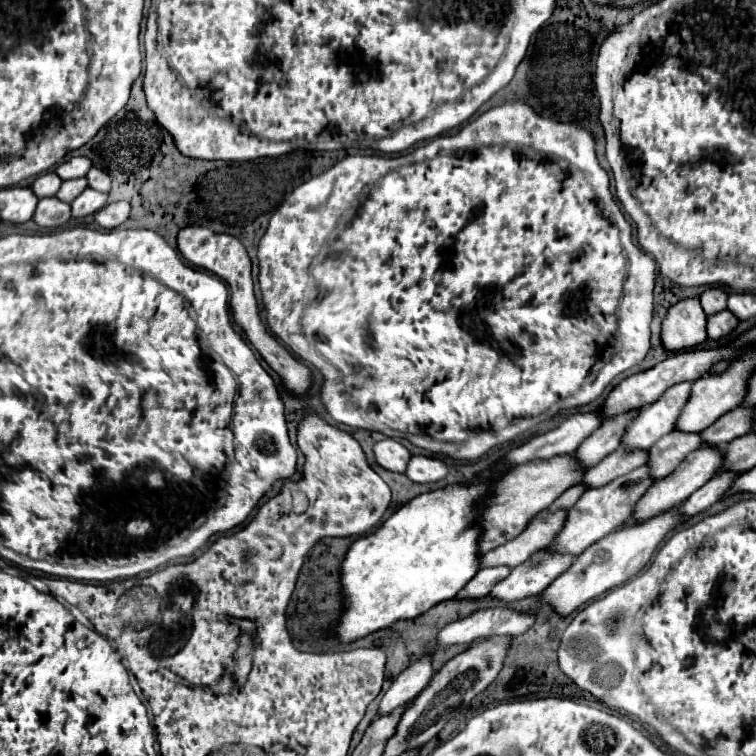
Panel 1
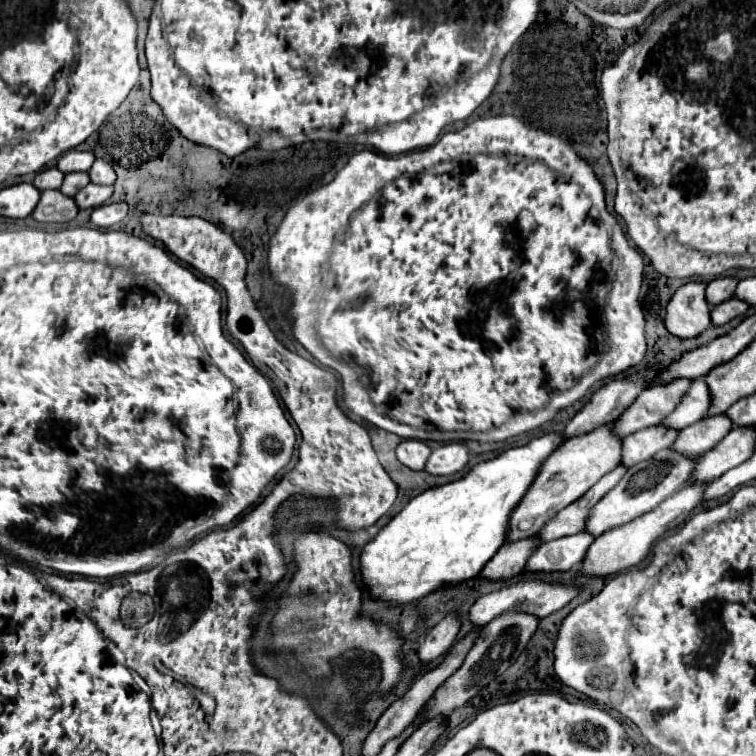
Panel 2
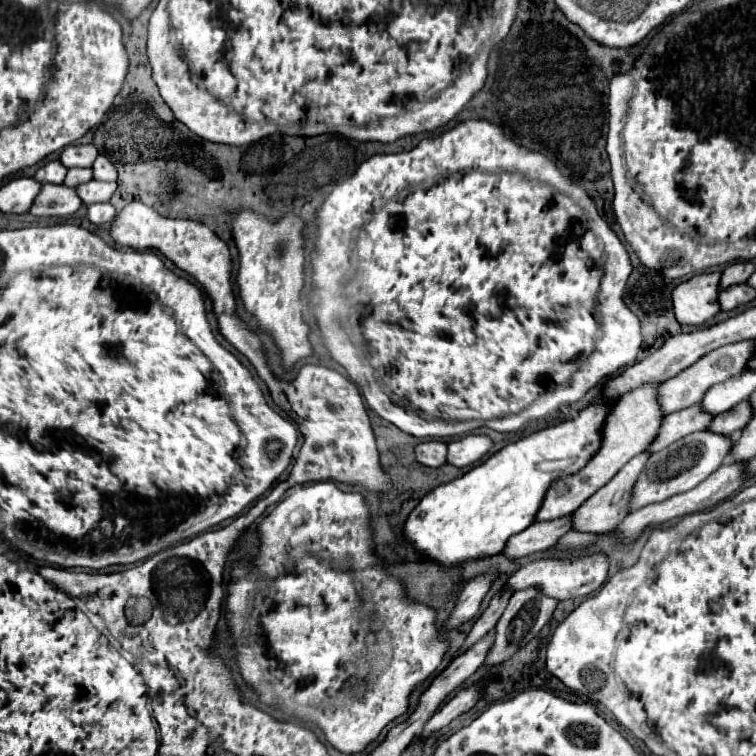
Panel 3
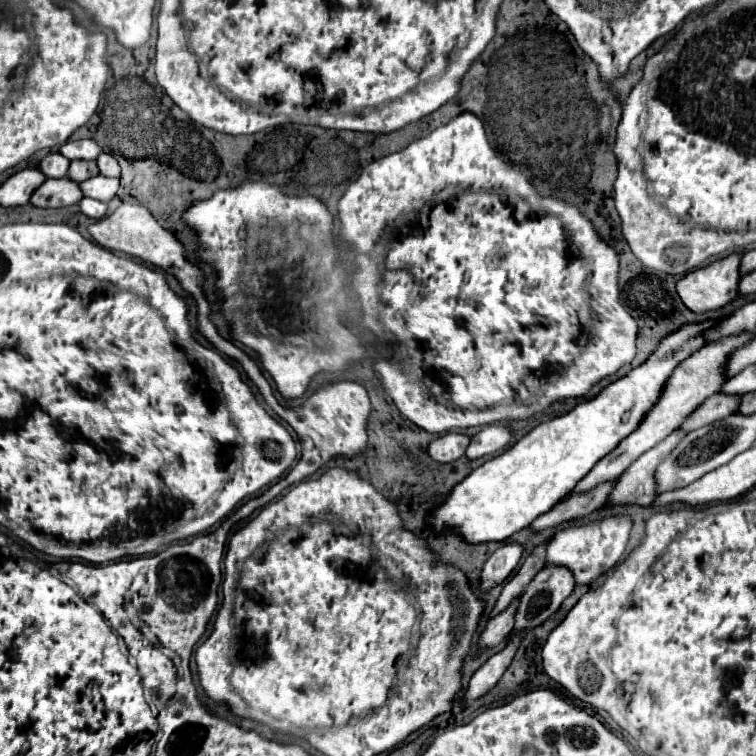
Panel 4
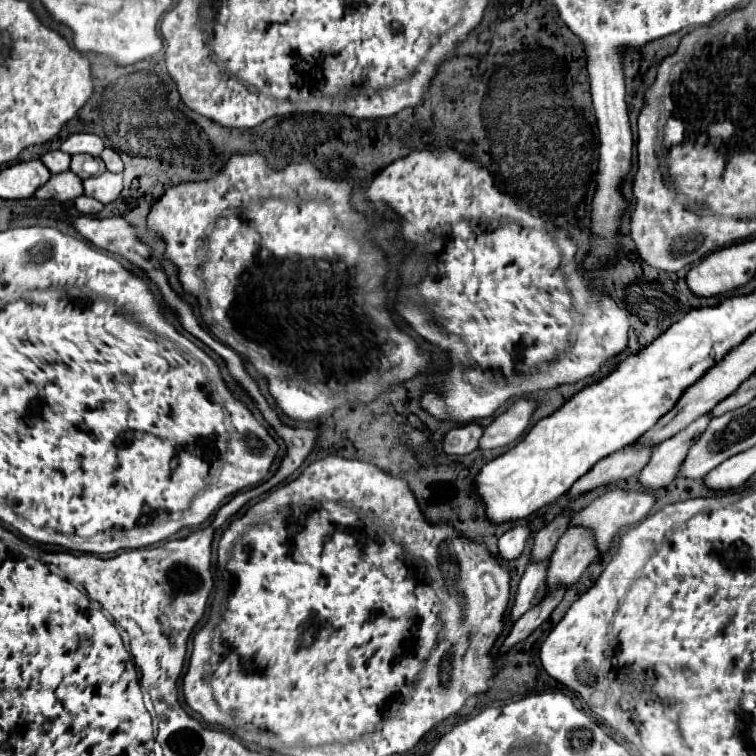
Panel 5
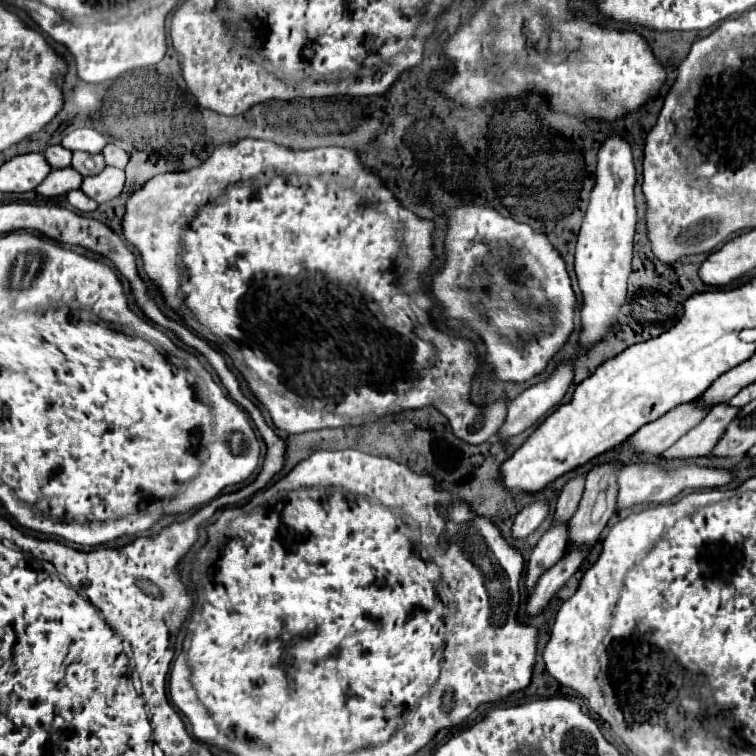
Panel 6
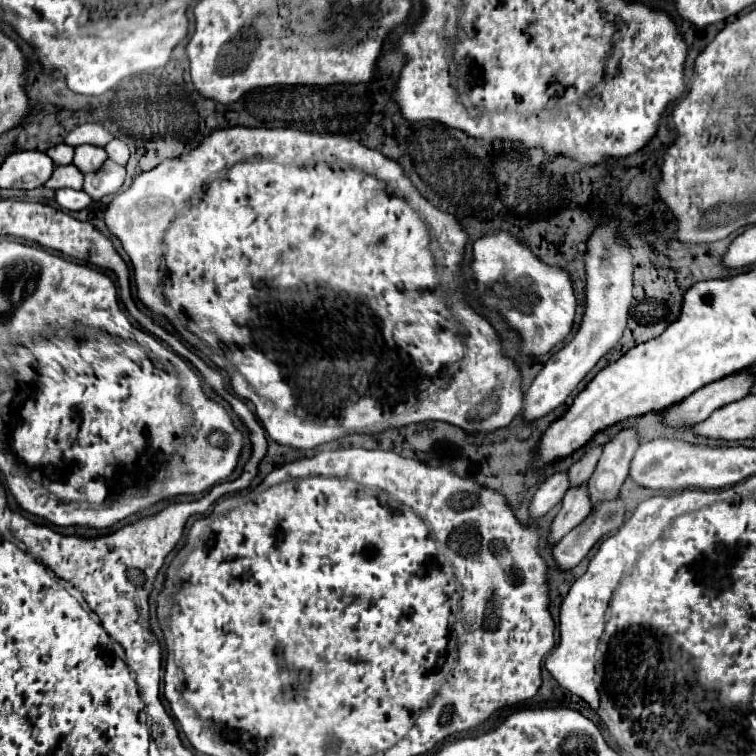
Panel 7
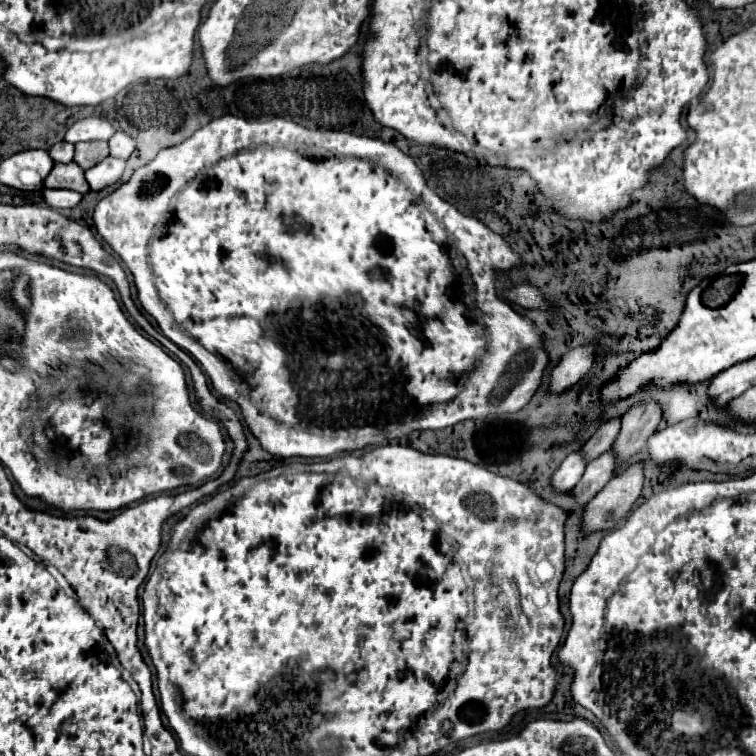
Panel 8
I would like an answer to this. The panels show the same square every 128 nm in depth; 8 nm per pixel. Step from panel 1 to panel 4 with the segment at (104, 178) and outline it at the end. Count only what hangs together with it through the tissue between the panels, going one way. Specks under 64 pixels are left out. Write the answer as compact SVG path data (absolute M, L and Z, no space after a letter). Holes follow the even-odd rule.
M100 154L98 156L98 168L100 168L100 174L104 176L120 176L120 164L116 162L116 158L112 154Z

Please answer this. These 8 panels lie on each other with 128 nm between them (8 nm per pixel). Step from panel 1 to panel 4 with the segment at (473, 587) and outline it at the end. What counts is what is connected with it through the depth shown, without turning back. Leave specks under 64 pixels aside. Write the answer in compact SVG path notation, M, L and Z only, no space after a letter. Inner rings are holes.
M618 478L602 482L600 486L594 486L592 490L586 490L584 494L566 496L552 510L548 510L540 518L536 518L532 522L532 528L534 530L544 530L548 526L558 526L558 524L562 524L566 520L576 520L576 518L588 516L590 512L594 512L596 508L600 508L608 500L608 496L612 494L616 482L618 482Z

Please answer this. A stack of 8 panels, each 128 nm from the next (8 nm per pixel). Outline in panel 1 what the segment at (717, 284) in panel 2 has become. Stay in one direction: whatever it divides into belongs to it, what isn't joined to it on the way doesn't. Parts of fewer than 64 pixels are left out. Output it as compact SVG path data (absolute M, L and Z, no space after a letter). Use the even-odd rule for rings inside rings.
M708 288L706 292L702 292L700 296L700 304L704 308L704 312L710 316L714 312L720 312L726 308L726 300L728 300L728 294L720 288Z

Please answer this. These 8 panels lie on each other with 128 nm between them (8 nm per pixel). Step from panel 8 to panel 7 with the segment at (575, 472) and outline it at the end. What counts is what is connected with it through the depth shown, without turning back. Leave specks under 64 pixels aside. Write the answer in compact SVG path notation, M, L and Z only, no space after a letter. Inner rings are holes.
M556 472L550 478L546 478L544 484L538 488L538 492L532 498L530 514L534 518L544 516L554 504L558 504L564 498L568 488L570 488L568 486L568 472Z

